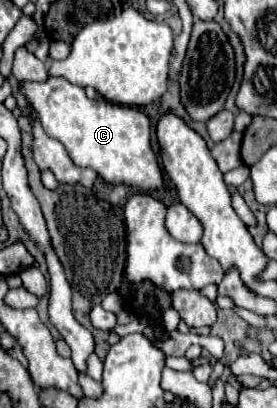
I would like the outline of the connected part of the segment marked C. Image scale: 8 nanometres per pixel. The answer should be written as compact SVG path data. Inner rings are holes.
M48 76L44 82L20 82L20 90L48 136L60 140L72 162L96 170L106 182L128 184L142 190L162 186L162 172L150 148L150 120L132 106L118 106L108 100L90 100L82 86L66 78Z

